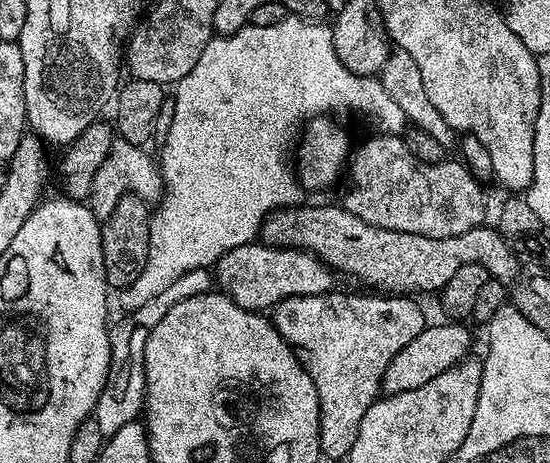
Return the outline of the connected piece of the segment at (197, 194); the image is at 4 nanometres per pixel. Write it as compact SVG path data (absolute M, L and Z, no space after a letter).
M288 16L280 20L280 24L271 24L268 28L247 24L234 34L215 36L210 39L204 52L200 52L200 60L196 60L192 72L188 72L188 76L181 78L173 87L175 115L167 143L160 147L164 189L156 209L150 215L146 261L147 271L151 275L154 273L160 281L170 283L159 294L152 295L143 306L136 307L127 318L113 323L110 331L110 371L92 415L92 422L98 425L102 436L120 432L124 424L135 421L143 413L146 387L142 384L122 386L122 366L134 366L135 371L142 371L144 344L148 344L150 329L164 320L164 312L188 296L211 293L211 271L202 269L205 266L213 267L218 258L232 248L255 241L261 235L269 214L303 201L303 187L298 181L295 167L286 163L285 154L293 142L295 145L308 120L329 115L326 114L329 110L355 110L358 114L366 114L367 120L379 126L377 129L381 133L398 136L407 129L408 121L403 109L392 100L377 77L361 78L340 64L340 56L336 56L336 48L332 44L332 29L329 25L322 25L326 24Z

